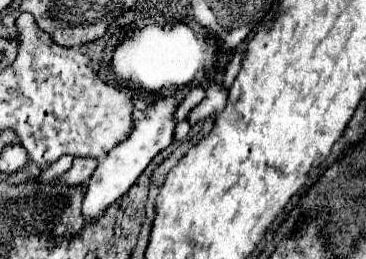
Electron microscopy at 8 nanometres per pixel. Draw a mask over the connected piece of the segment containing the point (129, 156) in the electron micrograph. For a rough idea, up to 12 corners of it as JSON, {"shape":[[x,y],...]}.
{"shape":[[173,98],[157,100],[99,160],[81,214],[91,224],[173,142]]}

